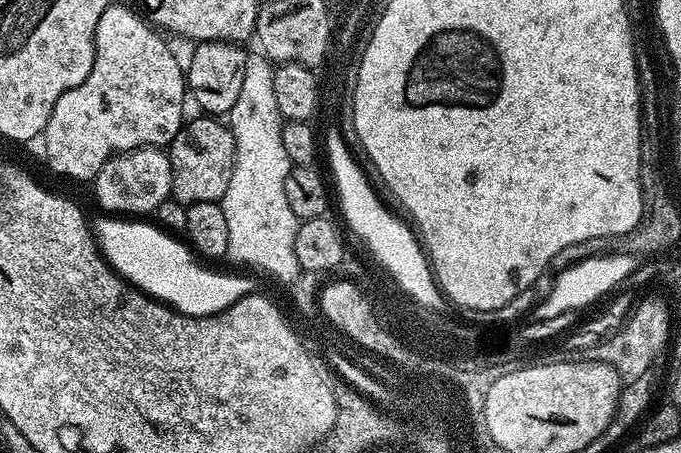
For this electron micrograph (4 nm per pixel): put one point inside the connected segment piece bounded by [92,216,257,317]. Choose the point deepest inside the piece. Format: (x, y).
(147, 256)

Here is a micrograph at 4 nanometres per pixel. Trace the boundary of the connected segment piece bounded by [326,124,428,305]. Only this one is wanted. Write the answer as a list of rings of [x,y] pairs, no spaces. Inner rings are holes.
[[[332,124],[326,132],[326,156],[328,164],[334,176],[332,181],[334,192],[338,194],[342,214],[357,238],[364,236],[380,262],[400,280],[404,286],[404,293],[400,298],[406,298],[408,305],[413,305],[418,298],[424,296],[428,284],[426,284],[426,268],[428,266],[425,254],[415,231],[394,212],[390,212],[384,202],[379,199],[374,187],[369,182],[365,171],[355,161],[351,154],[339,125]]]

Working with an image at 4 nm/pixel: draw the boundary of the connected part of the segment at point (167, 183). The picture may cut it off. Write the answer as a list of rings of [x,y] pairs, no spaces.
[[[140,148],[108,160],[92,182],[99,204],[110,214],[146,216],[171,197],[172,167],[167,153],[159,148]]]

